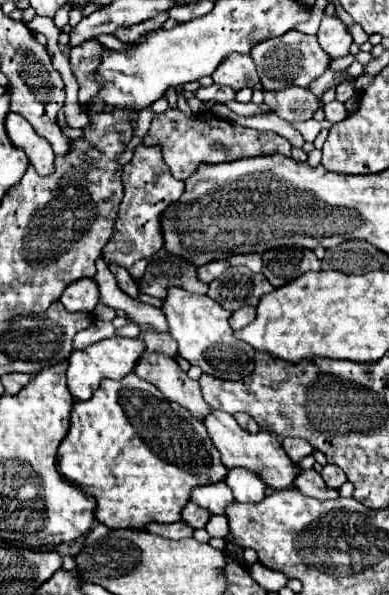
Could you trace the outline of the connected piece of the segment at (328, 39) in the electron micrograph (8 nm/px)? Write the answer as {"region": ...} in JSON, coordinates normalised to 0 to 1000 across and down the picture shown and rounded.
{"region":[[[833,27],[823,50],[817,50],[817,71],[853,97],[889,94],[905,74],[905,57],[895,54],[889,40],[869,34],[864,27]]]}

